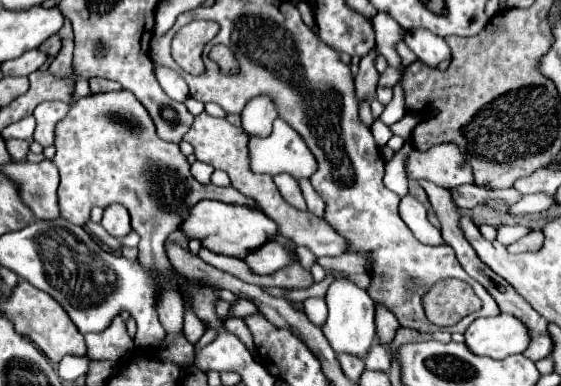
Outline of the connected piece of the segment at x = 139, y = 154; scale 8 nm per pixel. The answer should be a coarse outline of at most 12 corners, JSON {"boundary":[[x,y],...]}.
{"boundary":[[130,91],[78,99],[56,125],[60,217],[122,203],[158,277],[162,359],[194,363],[164,241],[202,185]]}

